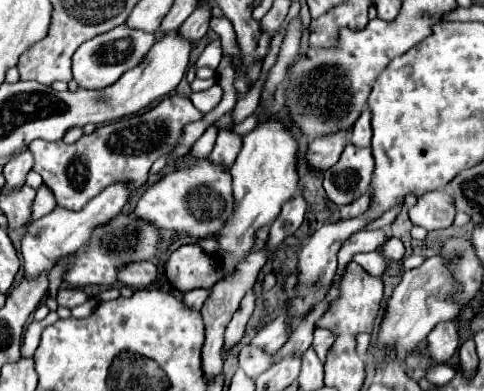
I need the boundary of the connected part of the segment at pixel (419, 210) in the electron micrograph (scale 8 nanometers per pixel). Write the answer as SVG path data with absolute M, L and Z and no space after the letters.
M435 190L423 194L415 206L409 208L409 220L425 230L449 228L455 218L455 208L447 190Z

